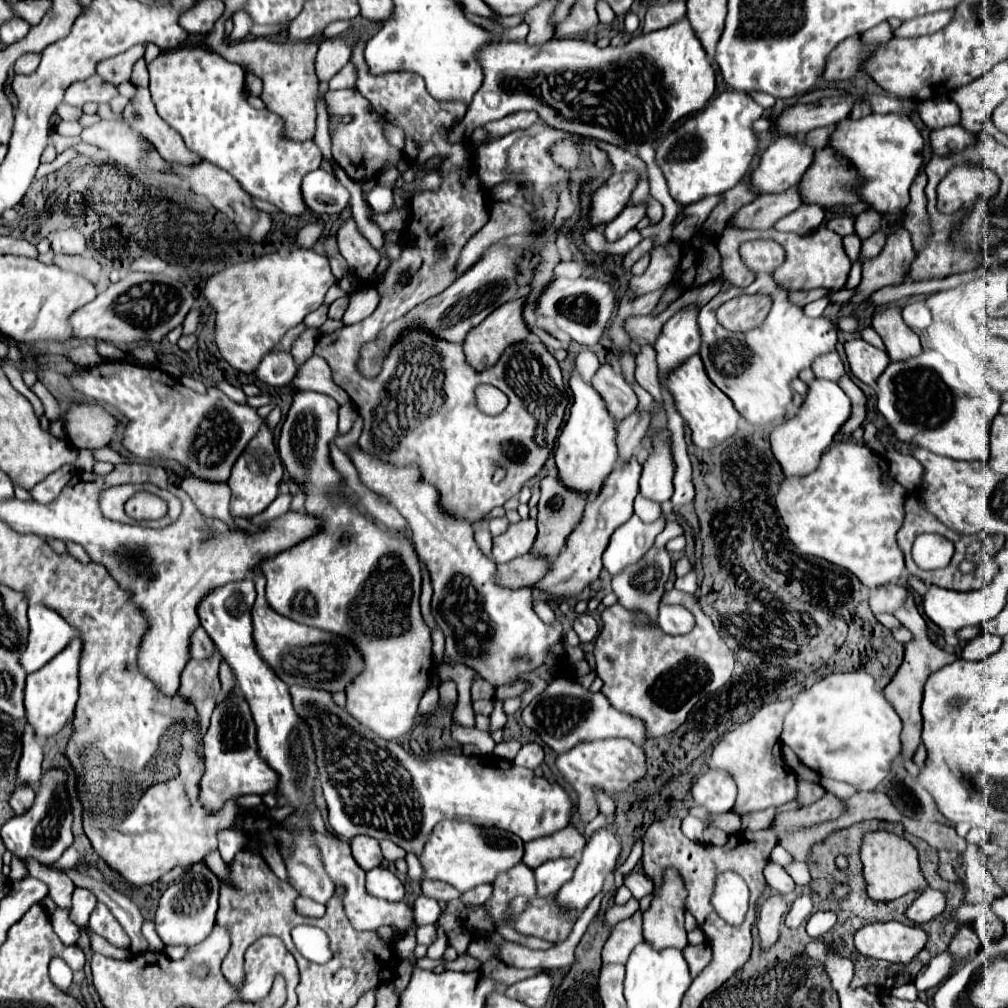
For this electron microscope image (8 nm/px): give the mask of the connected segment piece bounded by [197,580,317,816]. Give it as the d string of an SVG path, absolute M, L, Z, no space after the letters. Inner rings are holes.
M251 580L229 582L225 586L213 588L207 596L199 602L197 614L201 626L223 654L225 662L231 666L239 688L245 700L251 706L255 724L257 724L257 744L263 760L279 774L279 796L287 796L291 804L303 804L297 814L305 814L309 796L313 794L313 784L317 780L317 766L315 766L315 752L311 746L309 726L295 714L289 688L279 676L271 670L269 664L259 656L253 640L253 622L251 622L251 608L255 604L255 586Z

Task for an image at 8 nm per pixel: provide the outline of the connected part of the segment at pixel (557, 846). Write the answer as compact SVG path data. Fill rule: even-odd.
M567 826L551 836L543 836L539 840L531 840L525 844L525 854L523 854L523 864L527 864L531 870L541 866L547 860L559 858L559 856L575 856L581 852L585 846L583 836Z

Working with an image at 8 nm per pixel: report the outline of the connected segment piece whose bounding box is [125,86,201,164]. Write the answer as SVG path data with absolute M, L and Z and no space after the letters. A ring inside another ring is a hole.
M135 86L135 96L127 104L125 110L127 124L145 136L157 152L167 162L179 162L179 164L197 164L201 158L187 150L183 144L183 138L157 114L155 104L151 100L151 92L147 86Z

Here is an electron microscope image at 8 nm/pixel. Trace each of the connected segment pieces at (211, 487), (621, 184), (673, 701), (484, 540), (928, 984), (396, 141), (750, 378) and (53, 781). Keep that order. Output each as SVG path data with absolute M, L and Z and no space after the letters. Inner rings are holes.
M183 478L181 488L199 506L201 514L205 514L207 518L217 518L217 520L225 522L231 530L246 532L233 522L233 518L229 514L231 490L229 490L227 484L205 482L205 480L199 480L199 478Z
M613 172L611 178L593 194L591 204L591 224L599 226L611 222L619 210L631 202L631 192L637 188L637 172Z
M673 588L663 601L685 606L695 616L695 626L689 634L669 636L659 628L635 628L633 614L615 604L603 610L603 630L595 642L597 676L603 678L603 696L619 712L629 712L645 724L647 738L657 738L675 732L687 718L689 710L701 696L715 692L729 682L735 666L735 656L727 648L713 620L703 612L699 598Z
M479 520L479 522L475 522L473 524L473 530L475 530L475 540L477 540L477 544L479 544L479 548L483 550L483 554L485 556L489 556L491 554L491 532L489 532L489 528L487 528L487 522L485 520Z
M935 956L929 960L929 964L919 972L919 976L915 978L915 986L919 992L929 990L933 986L937 986L941 980L945 980L945 976L949 974L949 958L947 956Z
M387 122L389 125L385 125L385 136L389 140L389 144L399 148L403 153L403 148L405 147L405 136L401 128L393 126L390 122Z
M751 240L739 248L739 254L745 266L755 274L755 282L743 292L731 288L721 292L711 302L707 302L699 312L699 330L701 330L701 350L699 356L705 364L707 376L711 382L725 392L739 414L755 426L779 426L787 420L787 404L793 400L791 380L799 376L803 368L809 368L813 358L835 350L837 344L837 326L825 318L807 318L803 310L789 300L789 294L781 290L775 280L775 268L785 260L785 250L773 240ZM739 294L765 294L773 300L771 312L759 328L747 332L731 332L717 324L715 312L727 300Z
M57 768L47 770L37 784L37 796L35 796L33 806L25 810L21 816L13 816L1 828L3 844L13 856L21 860L35 858L41 864L53 864L61 858L65 848L73 844L73 832L71 832L73 808L71 808L65 782L67 782L67 774L63 770L57 770Z

